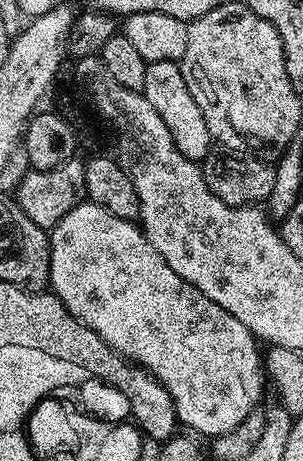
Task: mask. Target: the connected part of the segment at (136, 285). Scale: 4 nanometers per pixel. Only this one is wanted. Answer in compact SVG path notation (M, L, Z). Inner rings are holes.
M79 202L72 211L64 214L64 218L60 218L60 222L49 233L49 237L50 278L48 284L52 292L75 319L98 334L112 350L159 380L172 398L179 421L183 425L187 424L191 428L187 428L191 433L199 437L206 436L205 438L219 436L240 426L240 422L244 422L244 418L248 418L248 414L259 407L258 399L262 396L262 380L264 384L264 360L260 352L258 356L259 341L244 326L244 322L240 322L240 318L232 318L232 314L228 314L224 306L216 306L216 302L212 302L212 298L205 296L195 284L184 282L184 278L180 278L180 274L176 274L176 270L172 270L172 266L168 266L166 259L148 242L148 238L135 221L120 218L104 210L99 204Z

